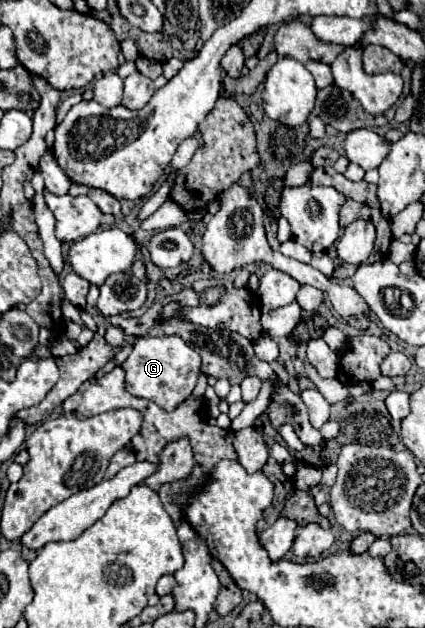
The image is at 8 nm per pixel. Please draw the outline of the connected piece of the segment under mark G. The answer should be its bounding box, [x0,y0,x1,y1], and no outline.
[122,337,200,411]

